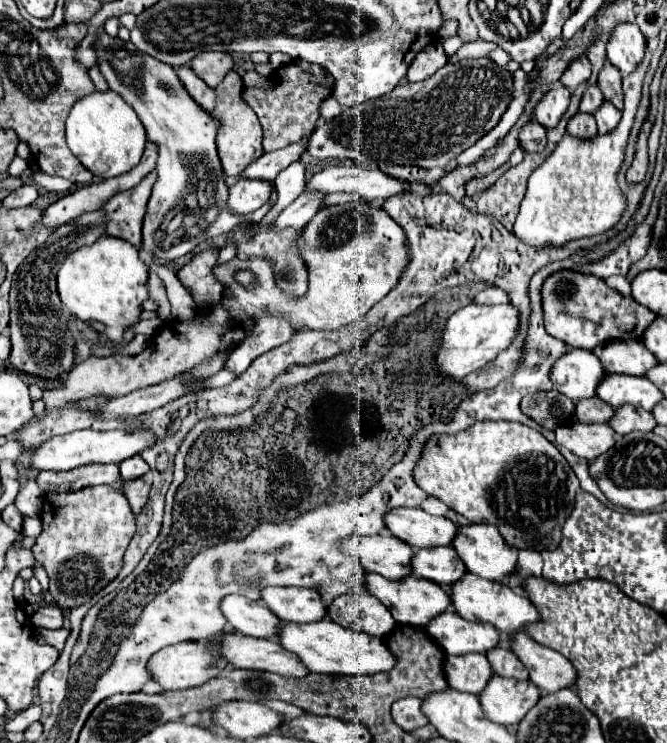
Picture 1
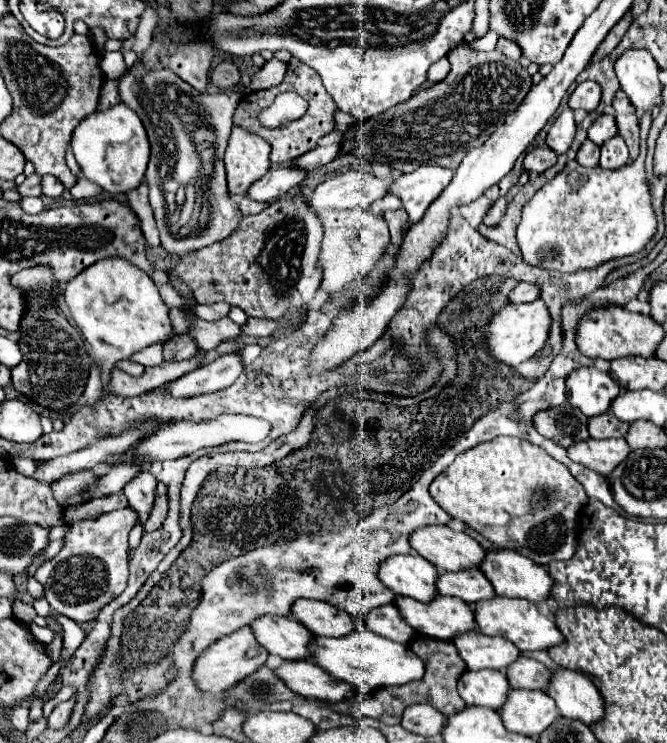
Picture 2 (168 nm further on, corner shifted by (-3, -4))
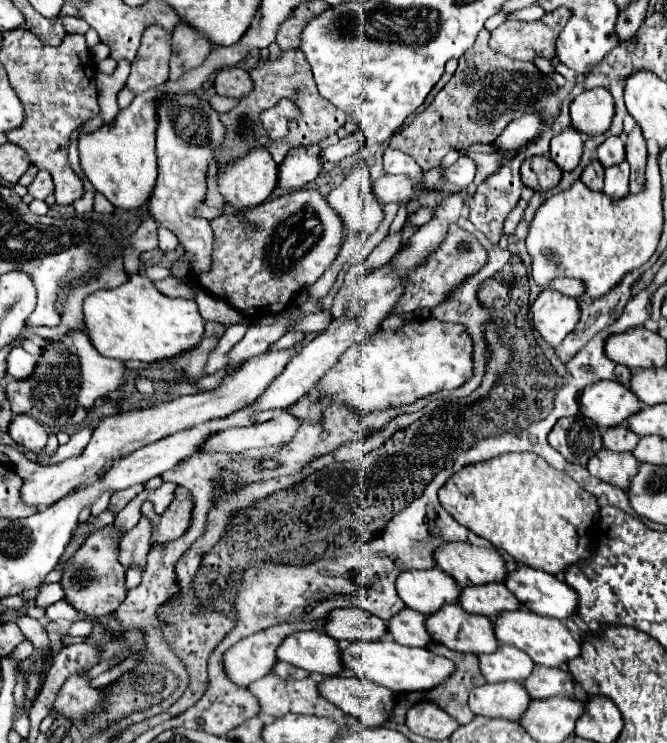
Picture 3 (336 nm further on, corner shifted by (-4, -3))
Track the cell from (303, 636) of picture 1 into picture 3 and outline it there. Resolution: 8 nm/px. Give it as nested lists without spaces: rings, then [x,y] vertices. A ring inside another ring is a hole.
[[[376,640],[376,642],[352,642],[340,650],[340,658],[344,668],[352,674],[376,682],[380,686],[390,688],[392,692],[416,692],[416,690],[430,690],[434,684],[440,684],[454,672],[454,664],[442,656],[432,654],[428,648],[412,648],[402,646],[394,640]]]

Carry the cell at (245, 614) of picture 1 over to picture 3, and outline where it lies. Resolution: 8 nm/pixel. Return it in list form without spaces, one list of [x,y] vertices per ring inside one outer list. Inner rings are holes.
[[[302,630],[282,640],[276,650],[276,658],[290,662],[320,676],[336,676],[342,670],[338,660],[338,642],[324,632]]]

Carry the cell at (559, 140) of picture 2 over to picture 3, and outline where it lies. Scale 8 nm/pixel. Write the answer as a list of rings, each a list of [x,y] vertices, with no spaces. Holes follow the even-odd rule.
[[[568,126],[550,142],[550,158],[562,170],[574,170],[582,156],[582,138],[576,128]]]

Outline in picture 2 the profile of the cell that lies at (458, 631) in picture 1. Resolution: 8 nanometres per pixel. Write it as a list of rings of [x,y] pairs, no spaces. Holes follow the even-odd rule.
[[[479,631],[463,633],[455,637],[453,643],[471,671],[481,669],[503,671],[521,655],[521,651],[511,641],[505,641],[501,637],[489,637]]]

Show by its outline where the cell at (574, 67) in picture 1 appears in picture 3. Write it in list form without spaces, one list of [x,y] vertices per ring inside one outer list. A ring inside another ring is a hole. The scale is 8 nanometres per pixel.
[[[592,88],[576,96],[570,104],[572,126],[588,136],[608,130],[614,116],[614,102],[606,88]]]

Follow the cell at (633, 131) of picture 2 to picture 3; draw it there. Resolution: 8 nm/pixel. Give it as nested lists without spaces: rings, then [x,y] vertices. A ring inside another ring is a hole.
[[[638,124],[632,128],[632,132],[626,136],[626,160],[630,164],[630,192],[640,192],[644,184],[644,166],[646,166],[646,140],[638,128]]]

